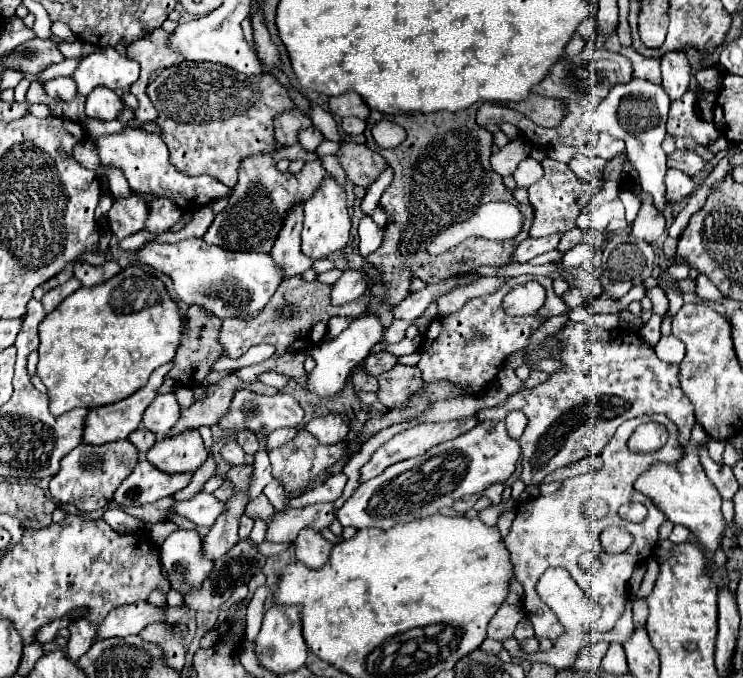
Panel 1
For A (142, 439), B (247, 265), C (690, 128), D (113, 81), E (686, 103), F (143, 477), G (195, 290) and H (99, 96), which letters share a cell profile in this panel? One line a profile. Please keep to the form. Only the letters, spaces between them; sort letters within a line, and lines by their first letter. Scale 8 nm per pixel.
A
B G
C E
D
F
H

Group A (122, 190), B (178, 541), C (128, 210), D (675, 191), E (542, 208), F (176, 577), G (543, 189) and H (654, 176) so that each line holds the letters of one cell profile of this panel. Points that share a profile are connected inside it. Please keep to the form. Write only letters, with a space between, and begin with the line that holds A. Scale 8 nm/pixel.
A
B F
C
D
E G
H

